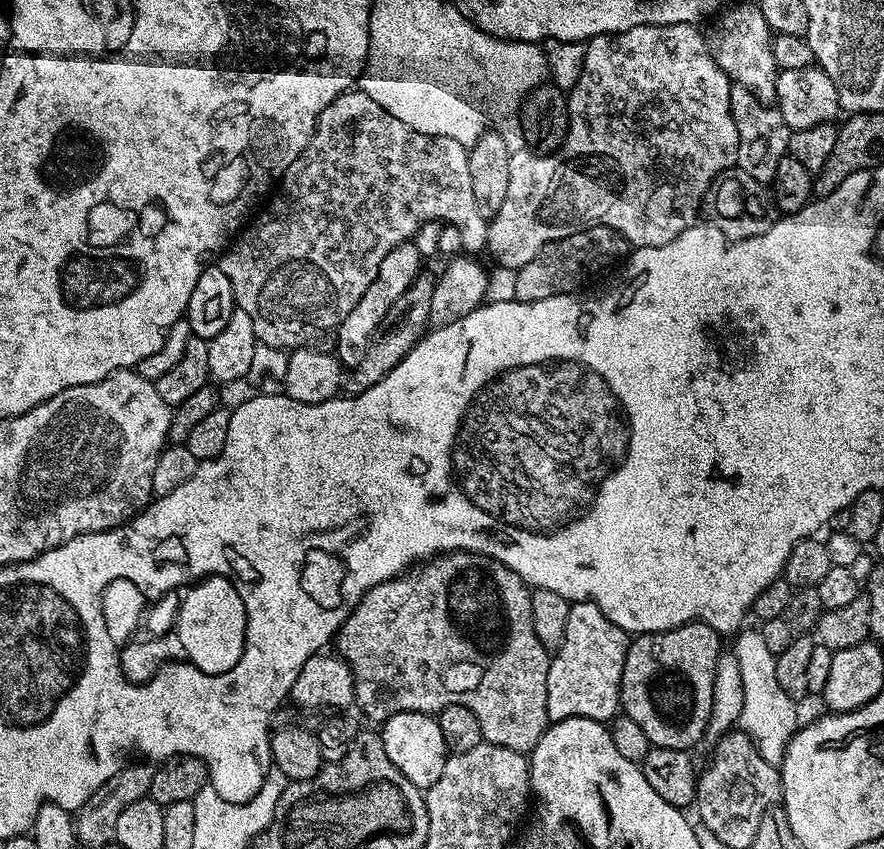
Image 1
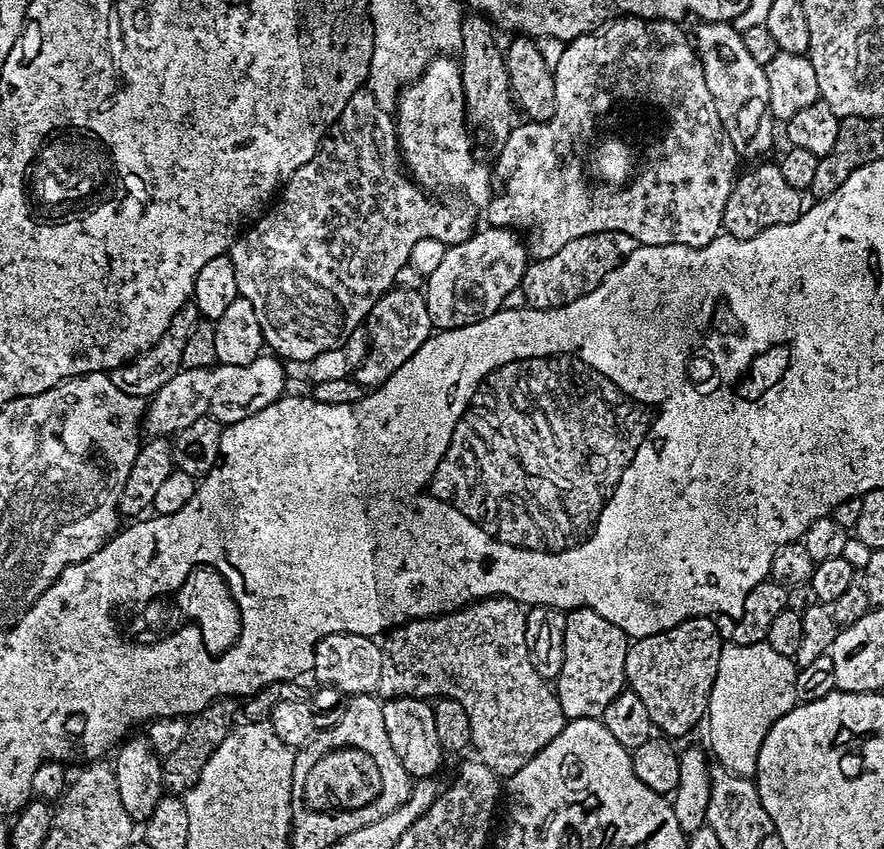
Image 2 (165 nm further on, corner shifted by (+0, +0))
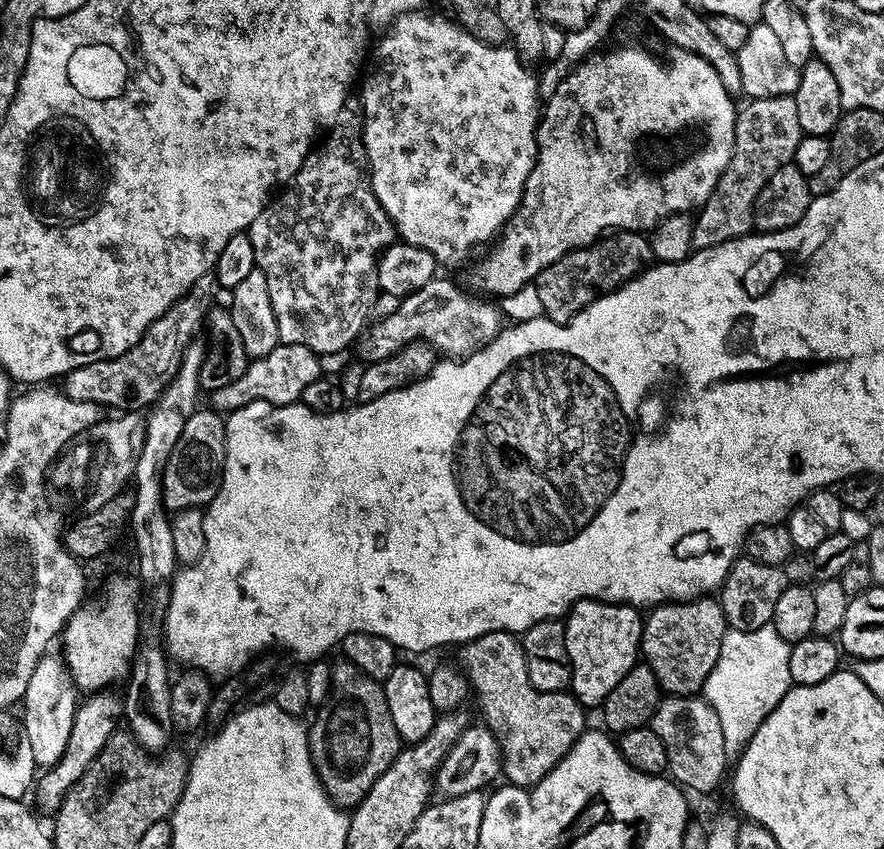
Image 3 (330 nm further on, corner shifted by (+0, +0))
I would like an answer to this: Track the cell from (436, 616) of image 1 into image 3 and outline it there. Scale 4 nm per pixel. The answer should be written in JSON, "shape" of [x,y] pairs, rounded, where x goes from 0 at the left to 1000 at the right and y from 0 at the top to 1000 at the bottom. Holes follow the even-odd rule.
{"shape":[[[555,744],[545,747],[545,751],[536,751],[529,759],[519,760],[520,777],[518,786],[529,801],[536,824],[543,828],[546,852],[561,867],[568,887],[568,914],[574,922],[584,923],[588,928],[603,928],[649,879],[649,874],[663,860],[661,842],[663,835],[653,827],[646,814],[614,815],[600,803],[600,794],[595,789],[595,770],[592,757],[578,744]]]}

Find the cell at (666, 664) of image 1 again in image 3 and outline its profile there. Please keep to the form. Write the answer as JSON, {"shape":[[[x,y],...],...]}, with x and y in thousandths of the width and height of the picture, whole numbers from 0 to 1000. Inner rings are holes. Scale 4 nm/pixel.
{"shape":[[[801,700],[788,702],[785,707],[744,711],[736,717],[729,730],[724,767],[735,789],[740,789],[740,799],[744,799],[748,816],[758,820],[788,819],[795,812],[799,799],[803,799],[803,789],[808,789],[808,780],[812,780],[812,770],[817,770],[817,751],[822,743],[825,737],[817,723],[813,706]]]}

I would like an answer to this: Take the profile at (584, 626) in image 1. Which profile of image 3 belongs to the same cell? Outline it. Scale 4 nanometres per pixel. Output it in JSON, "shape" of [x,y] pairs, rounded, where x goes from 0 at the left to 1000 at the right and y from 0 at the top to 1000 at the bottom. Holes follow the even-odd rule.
{"shape":[[[656,707],[648,711],[638,730],[640,742],[640,770],[645,770],[647,786],[646,816],[662,835],[678,835],[684,822],[708,799],[708,794],[722,781],[725,771],[724,753],[729,746],[729,730],[725,722],[713,711],[687,711],[680,707]]]}

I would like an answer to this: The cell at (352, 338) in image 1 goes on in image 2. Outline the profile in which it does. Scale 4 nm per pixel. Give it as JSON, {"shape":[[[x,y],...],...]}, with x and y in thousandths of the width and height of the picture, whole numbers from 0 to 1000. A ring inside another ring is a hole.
{"shape":[[[445,337],[425,352],[425,358],[416,366],[414,386],[419,392],[416,415],[400,439],[402,448],[414,459],[428,457],[438,450],[483,403],[491,390],[479,343],[456,337]]]}

